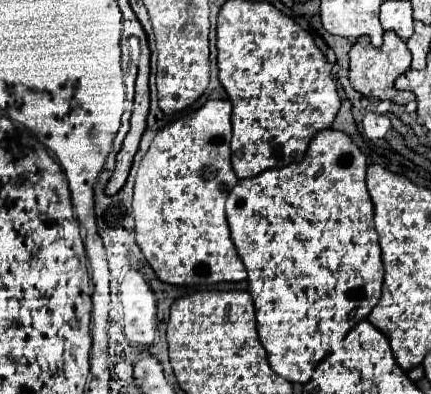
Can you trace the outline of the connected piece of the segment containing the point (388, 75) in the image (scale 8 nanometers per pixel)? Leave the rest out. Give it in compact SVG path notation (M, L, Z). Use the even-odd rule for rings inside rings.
M385 31L383 35L383 45L379 49L375 49L371 43L369 43L369 37L359 37L357 43L351 47L349 51L349 61L351 61L351 67L349 67L349 81L353 85L355 91L363 93L365 97L369 99L377 99L377 101L393 101L397 105L405 105L409 101L415 99L413 93L409 91L397 91L393 87L395 79L399 75L403 75L409 67L411 67L411 53L405 45L405 41L401 41L393 31Z

